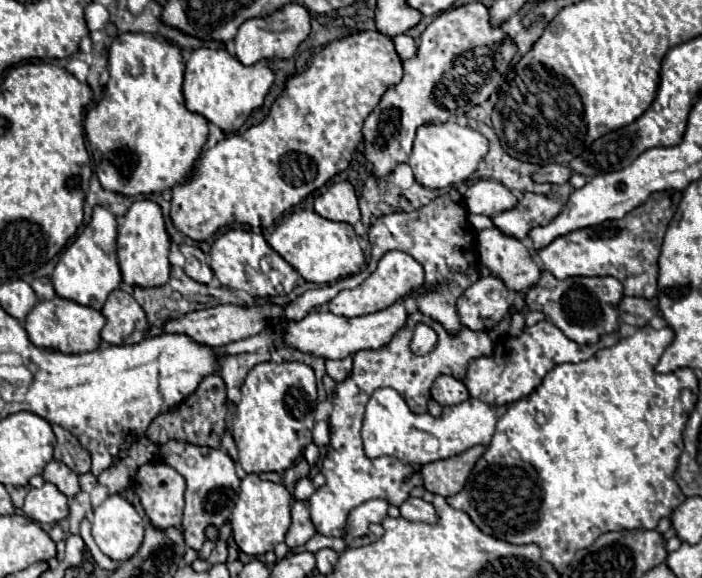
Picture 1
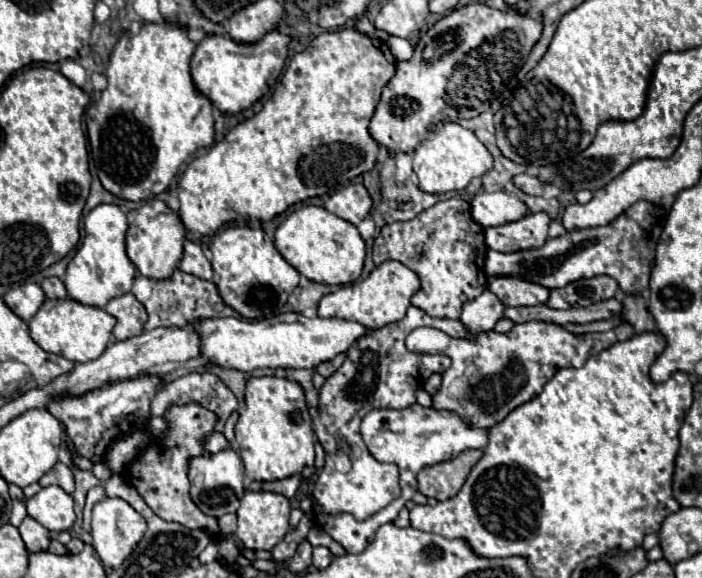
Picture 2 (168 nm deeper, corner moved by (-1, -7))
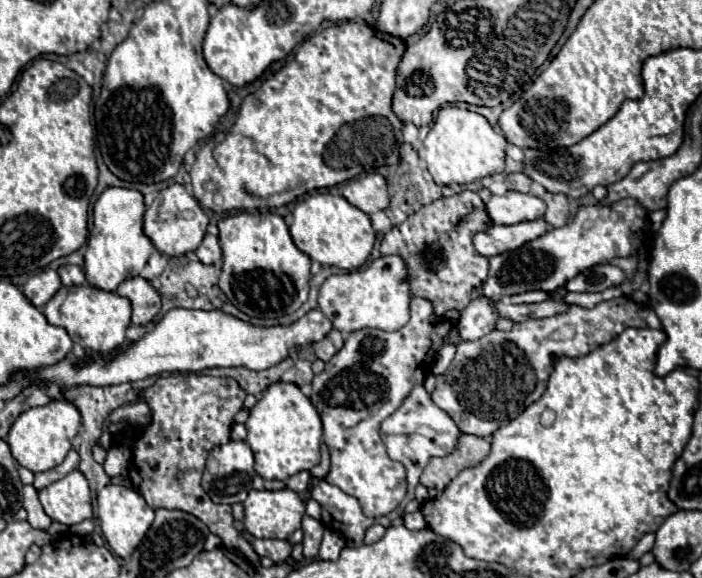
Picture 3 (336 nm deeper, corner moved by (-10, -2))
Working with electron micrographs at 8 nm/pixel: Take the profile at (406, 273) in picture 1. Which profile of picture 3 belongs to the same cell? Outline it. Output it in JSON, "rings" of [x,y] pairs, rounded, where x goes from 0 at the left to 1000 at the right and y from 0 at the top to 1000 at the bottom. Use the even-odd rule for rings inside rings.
{"rings":[[[568,441],[540,445],[517,465],[472,476],[454,500],[454,535],[483,573],[563,573],[574,566],[574,559],[580,559],[583,524],[585,503],[580,490],[580,458],[574,455],[574,448],[568,448]]]}

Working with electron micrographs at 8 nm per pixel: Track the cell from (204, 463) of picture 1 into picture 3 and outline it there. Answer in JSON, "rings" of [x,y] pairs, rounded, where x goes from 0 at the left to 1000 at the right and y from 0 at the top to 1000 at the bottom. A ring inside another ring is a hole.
{"rings":[[[326,763],[315,773],[306,773],[292,804],[289,818],[289,846],[301,860],[303,870],[346,870],[352,863],[352,853],[358,849],[358,829],[360,829],[360,780],[349,763]]]}

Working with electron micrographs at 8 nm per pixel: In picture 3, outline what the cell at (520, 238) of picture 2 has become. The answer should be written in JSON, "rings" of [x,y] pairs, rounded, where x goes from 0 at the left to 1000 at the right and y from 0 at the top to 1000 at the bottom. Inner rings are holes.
{"rings":[[[759,379],[736,389],[699,389],[694,400],[679,403],[674,420],[685,441],[699,445],[719,434],[731,434],[745,420],[754,420],[776,403],[779,403],[776,379]]]}

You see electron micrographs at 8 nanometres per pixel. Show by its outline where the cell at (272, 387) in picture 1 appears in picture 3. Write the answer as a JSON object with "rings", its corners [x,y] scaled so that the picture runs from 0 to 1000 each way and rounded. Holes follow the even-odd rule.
{"rings":[[[389,663],[380,670],[377,683],[355,711],[352,766],[363,787],[363,815],[375,829],[412,829],[415,822],[443,811],[454,801],[457,784],[457,725],[443,701],[443,694],[429,680],[420,663]]]}

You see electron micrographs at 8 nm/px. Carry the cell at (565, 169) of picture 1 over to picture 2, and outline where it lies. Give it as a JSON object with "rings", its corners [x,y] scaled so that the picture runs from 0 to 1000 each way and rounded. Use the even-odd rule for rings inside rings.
{"rings":[[[738,301],[729,308],[729,315],[735,325],[741,325],[744,332],[758,336],[758,339],[769,339],[769,332],[775,325],[775,318],[764,304],[752,304],[752,301]]]}

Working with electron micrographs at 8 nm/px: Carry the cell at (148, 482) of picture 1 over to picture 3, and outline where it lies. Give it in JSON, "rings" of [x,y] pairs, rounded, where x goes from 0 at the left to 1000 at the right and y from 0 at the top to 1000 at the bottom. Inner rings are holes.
{"rings":[[[281,645],[238,652],[226,652],[221,666],[201,680],[204,694],[218,708],[218,725],[204,746],[181,756],[192,804],[192,815],[187,815],[187,836],[207,860],[215,881],[232,877],[272,888],[286,898],[323,950],[358,964],[360,953],[355,939],[335,915],[329,877],[306,874],[286,843],[292,794],[303,773],[326,763],[329,732],[335,715],[346,704],[349,676],[335,656],[312,656]]]}

